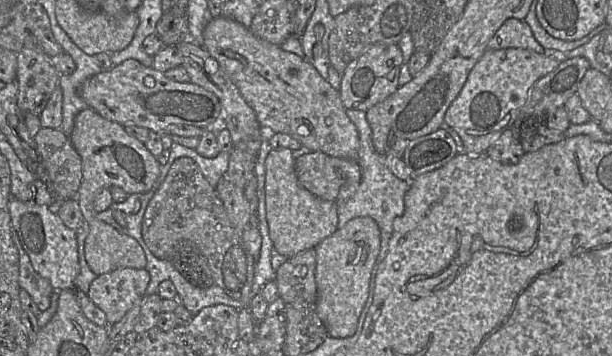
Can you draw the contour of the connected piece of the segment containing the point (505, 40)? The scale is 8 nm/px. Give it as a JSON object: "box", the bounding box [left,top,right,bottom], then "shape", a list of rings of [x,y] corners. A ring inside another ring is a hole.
{"box":[488,19,545,54],"shape":[[[507,19],[488,42],[488,49],[521,48],[544,54],[545,49],[536,41],[525,20]]]}

